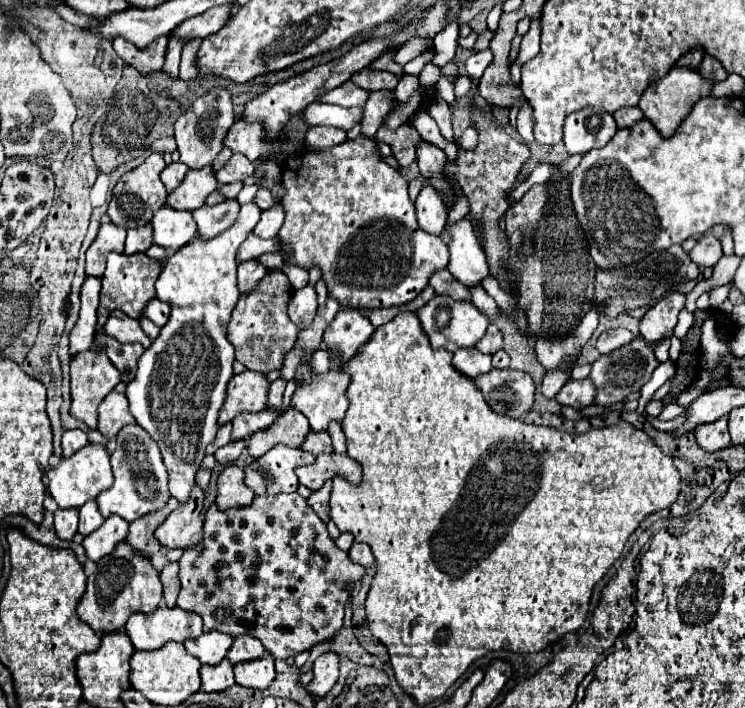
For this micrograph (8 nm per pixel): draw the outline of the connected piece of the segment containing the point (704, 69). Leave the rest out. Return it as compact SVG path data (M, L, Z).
M707 53L703 55L703 61L701 61L701 65L699 65L699 71L701 71L701 75L705 75L705 77L715 77L715 81L723 81L723 79L727 79L727 71L723 69L723 65L721 65L721 61L717 61L715 57L709 57Z

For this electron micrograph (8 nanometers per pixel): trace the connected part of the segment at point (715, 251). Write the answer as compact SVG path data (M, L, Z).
M705 233L697 245L693 247L693 251L689 253L691 259L699 265L699 267L713 267L719 259L721 259L721 243L719 239L715 239L711 233Z

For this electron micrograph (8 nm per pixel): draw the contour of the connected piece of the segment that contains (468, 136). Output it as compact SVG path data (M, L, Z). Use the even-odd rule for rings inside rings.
M474 125L468 127L462 136L456 138L456 143L464 149L473 149L477 145L478 132Z

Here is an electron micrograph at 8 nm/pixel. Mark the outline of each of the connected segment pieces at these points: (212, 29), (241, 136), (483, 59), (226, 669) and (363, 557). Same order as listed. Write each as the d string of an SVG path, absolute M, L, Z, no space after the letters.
M219 5L219 7L211 7L205 13L191 17L189 21L177 25L177 29L173 29L173 37L181 37L181 41L191 41L197 37L207 37L217 33L229 19L229 5Z
M235 121L223 141L225 147L229 147L233 153L245 153L251 161L257 161L261 155L271 153L271 147L263 145L265 131L257 123L241 123Z
M491 49L473 53L473 55L467 59L467 75L469 75L469 77L481 77L483 71L485 71L485 67L491 63L491 59L493 59Z
M225 659L221 665L201 665L201 689L203 691L223 691L235 683L233 665Z
M353 543L351 549L349 549L349 557L351 557L355 563L363 565L363 567L371 567L371 565L375 565L371 547L365 545L365 543Z

